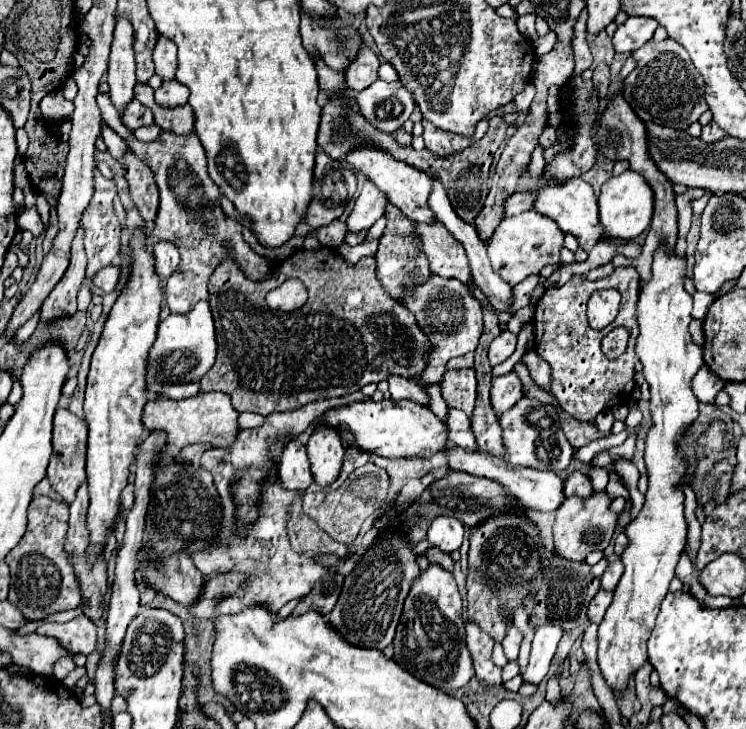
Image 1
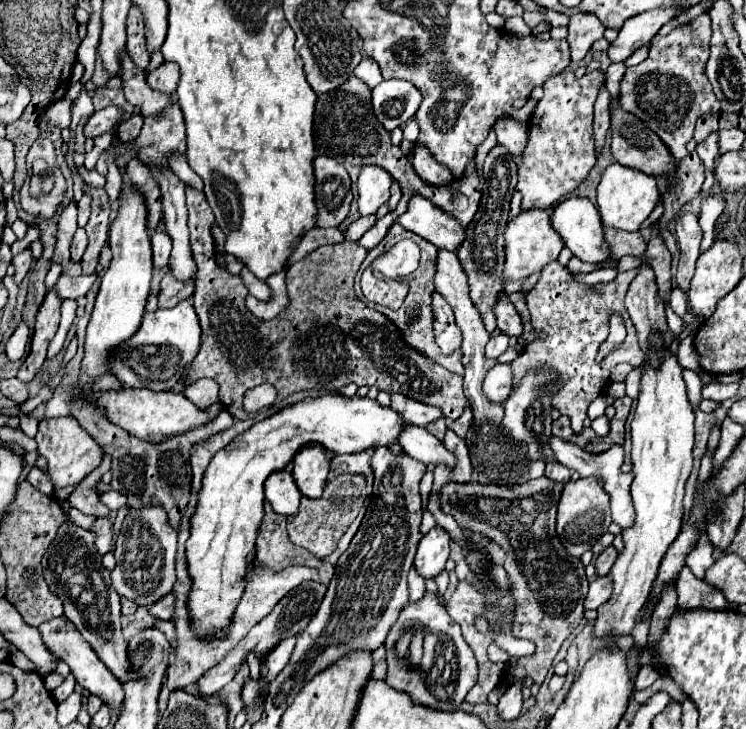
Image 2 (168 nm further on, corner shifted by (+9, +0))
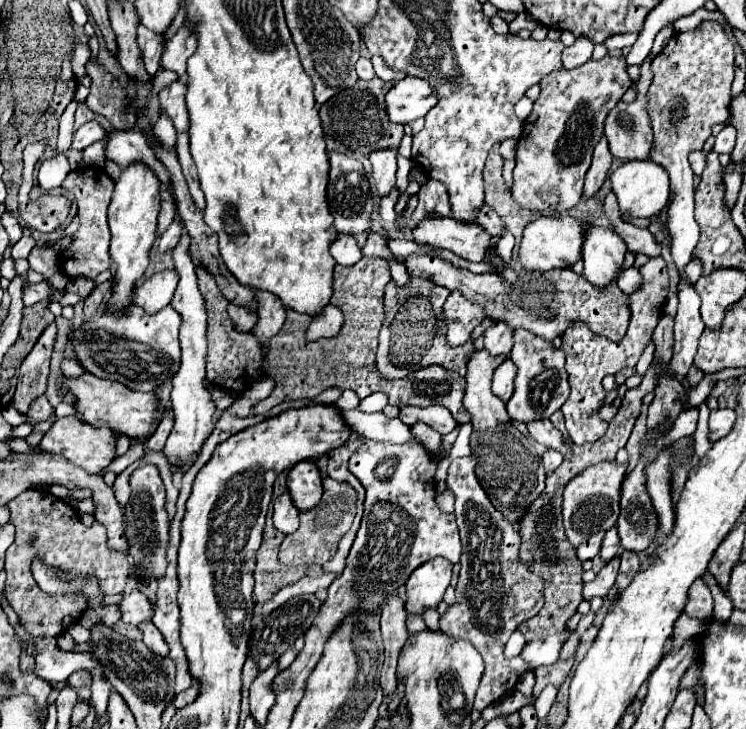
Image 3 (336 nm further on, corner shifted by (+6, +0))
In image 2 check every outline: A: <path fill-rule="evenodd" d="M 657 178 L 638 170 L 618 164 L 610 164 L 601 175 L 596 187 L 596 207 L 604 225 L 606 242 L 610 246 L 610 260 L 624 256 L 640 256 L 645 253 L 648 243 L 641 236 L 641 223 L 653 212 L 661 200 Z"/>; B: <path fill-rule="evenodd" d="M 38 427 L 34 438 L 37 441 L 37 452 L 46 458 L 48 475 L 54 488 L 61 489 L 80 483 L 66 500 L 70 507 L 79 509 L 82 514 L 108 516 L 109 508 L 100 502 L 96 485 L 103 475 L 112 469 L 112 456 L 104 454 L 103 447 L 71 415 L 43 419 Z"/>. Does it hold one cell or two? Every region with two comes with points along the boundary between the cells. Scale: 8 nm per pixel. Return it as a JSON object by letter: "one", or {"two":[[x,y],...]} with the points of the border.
{"A":{"two":[[604,227],[621,229],[637,231]]},"B":{"two":[[104,454],[100,463],[79,482]]}}

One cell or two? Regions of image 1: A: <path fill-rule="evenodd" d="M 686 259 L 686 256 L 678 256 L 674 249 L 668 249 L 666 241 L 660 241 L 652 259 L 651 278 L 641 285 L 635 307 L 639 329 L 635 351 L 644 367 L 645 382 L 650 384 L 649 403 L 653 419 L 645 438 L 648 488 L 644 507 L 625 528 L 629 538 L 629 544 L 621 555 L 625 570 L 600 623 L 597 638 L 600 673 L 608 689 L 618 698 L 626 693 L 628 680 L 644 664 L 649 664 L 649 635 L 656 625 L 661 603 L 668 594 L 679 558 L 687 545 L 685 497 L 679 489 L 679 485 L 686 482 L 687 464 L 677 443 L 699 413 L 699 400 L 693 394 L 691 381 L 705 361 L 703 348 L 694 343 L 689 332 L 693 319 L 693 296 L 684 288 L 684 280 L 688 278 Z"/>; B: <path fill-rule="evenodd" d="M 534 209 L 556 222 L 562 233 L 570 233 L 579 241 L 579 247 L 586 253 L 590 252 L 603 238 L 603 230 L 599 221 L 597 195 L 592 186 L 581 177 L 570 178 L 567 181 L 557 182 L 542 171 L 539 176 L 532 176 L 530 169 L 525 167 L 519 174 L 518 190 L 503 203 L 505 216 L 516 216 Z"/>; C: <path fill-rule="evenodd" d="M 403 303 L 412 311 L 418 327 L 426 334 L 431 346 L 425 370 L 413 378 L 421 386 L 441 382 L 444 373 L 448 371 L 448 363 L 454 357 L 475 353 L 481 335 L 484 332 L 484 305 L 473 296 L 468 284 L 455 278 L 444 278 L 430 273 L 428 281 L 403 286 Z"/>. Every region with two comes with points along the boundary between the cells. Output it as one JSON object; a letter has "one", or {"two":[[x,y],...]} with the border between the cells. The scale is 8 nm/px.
{"A":"one","B":{"two":[[518,190],[527,190],[534,195],[533,208]]},"C":"one"}

